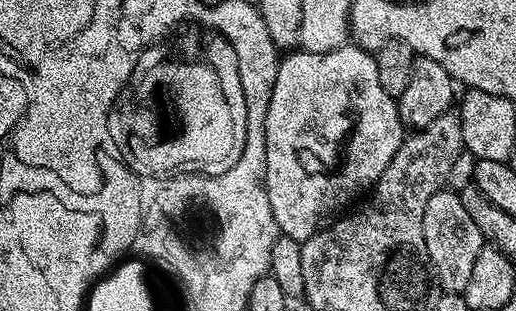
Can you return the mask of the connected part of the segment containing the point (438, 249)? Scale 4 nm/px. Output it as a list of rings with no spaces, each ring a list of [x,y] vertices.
[[[440,190],[429,198],[423,215],[423,233],[425,234],[425,250],[435,268],[435,277],[439,279],[439,287],[444,293],[462,294],[465,286],[469,286],[469,277],[473,275],[473,262],[477,262],[477,254],[485,247],[481,230],[469,218],[465,206],[461,206],[458,191]]]

